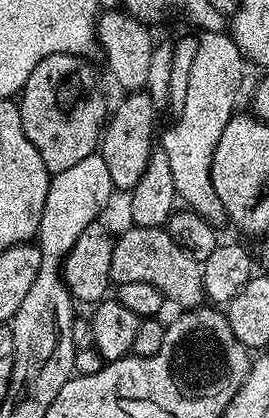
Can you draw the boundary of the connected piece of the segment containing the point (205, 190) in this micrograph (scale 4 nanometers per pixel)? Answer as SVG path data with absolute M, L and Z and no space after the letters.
M205 31L200 39L206 52L196 56L188 80L185 104L179 107L178 120L164 136L161 135L160 146L170 162L177 197L212 226L220 228L227 223L227 214L212 184L213 158L226 124L236 112L246 59L231 35L225 31Z

